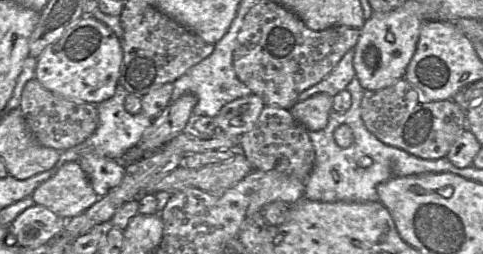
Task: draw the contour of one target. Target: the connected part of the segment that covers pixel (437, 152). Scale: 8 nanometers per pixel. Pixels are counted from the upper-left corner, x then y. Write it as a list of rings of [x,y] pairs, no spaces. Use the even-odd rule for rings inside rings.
[[[405,78],[379,91],[365,91],[361,117],[381,142],[423,159],[447,156],[457,136],[467,128],[466,111],[453,100],[430,101]]]

